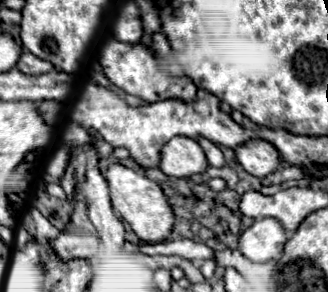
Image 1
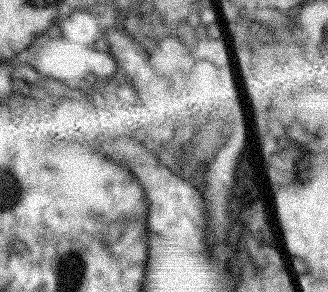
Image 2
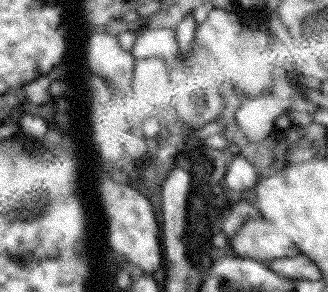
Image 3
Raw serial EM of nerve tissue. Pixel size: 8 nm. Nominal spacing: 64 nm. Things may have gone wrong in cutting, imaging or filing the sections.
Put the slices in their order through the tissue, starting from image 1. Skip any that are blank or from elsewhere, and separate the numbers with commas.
1, 2, 3

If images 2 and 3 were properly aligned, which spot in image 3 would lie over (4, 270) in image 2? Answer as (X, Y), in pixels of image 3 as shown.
(23, 282)

